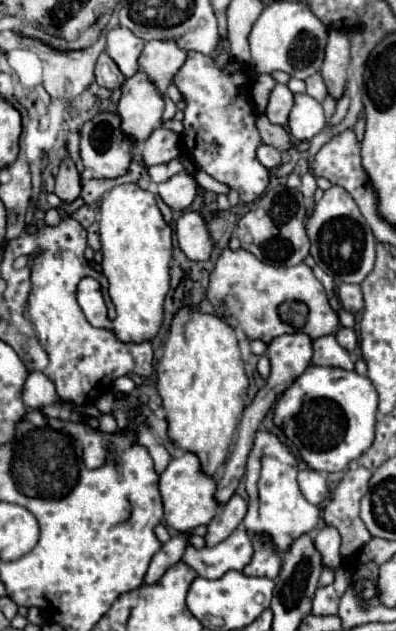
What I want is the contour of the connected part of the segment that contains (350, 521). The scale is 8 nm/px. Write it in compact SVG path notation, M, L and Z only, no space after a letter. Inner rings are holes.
M366 467L346 471L332 495L330 505L324 509L326 525L334 525L342 535L344 543L340 555L344 559L352 559L352 555L358 553L358 547L362 547L362 543L372 537L358 515L360 499L368 491L370 475L372 471Z

